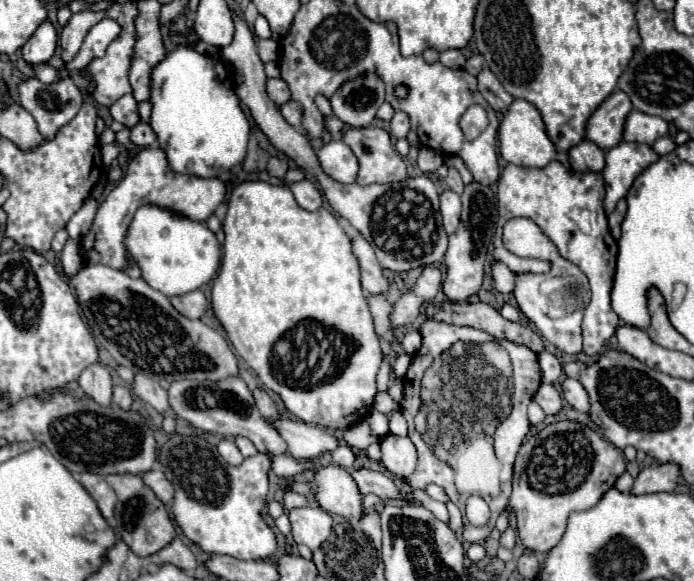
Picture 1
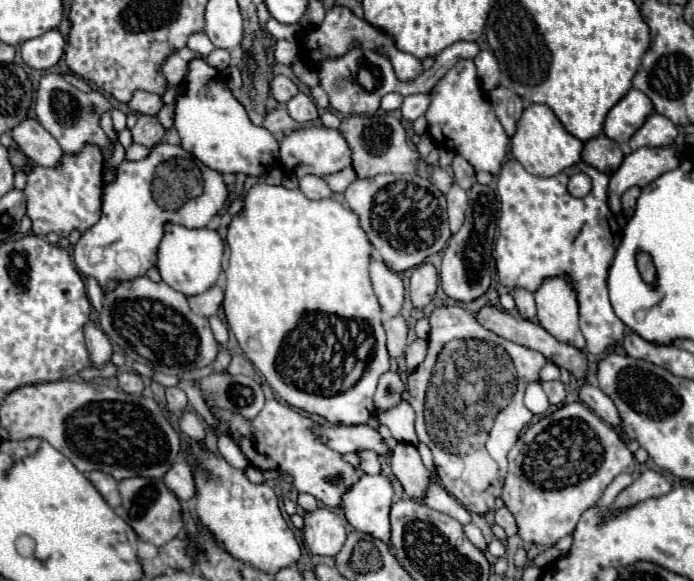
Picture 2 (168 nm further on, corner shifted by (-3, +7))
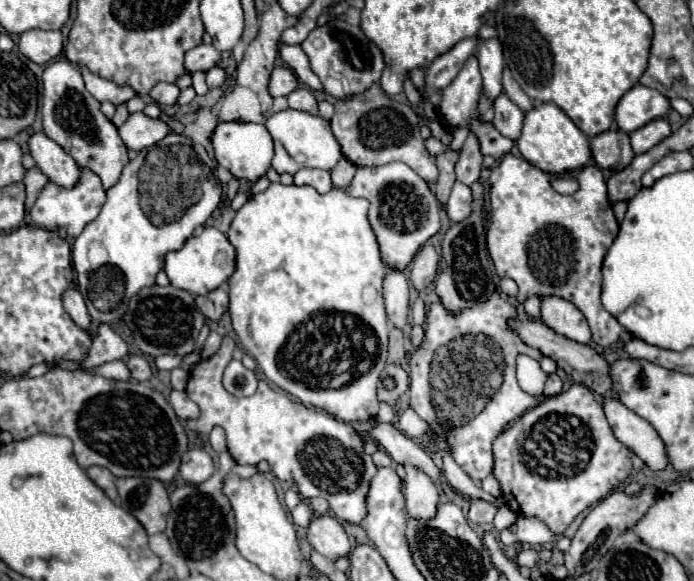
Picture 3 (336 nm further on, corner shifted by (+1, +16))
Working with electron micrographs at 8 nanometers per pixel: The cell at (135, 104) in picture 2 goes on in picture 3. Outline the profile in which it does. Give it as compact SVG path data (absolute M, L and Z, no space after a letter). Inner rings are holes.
M159 82L159 84L155 84L155 88L151 88L149 98L151 98L153 102L157 102L157 104L167 104L167 106L171 106L171 104L175 104L179 92L181 92L181 90L179 90L175 84Z

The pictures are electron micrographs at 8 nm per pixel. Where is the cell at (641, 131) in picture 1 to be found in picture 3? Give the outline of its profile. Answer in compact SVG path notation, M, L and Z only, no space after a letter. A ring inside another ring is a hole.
M655 118L651 122L647 122L645 126L641 126L639 130L631 132L631 146L637 154L647 152L649 148L653 148L655 144L659 144L663 138L667 138L671 134L671 126L665 118Z

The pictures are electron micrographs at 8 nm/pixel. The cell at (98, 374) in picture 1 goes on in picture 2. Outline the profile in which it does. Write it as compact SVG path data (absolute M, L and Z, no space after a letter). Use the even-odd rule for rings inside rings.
M93 321L85 323L85 345L87 345L87 351L89 351L95 367L101 367L101 365L109 363L111 343L109 343L107 335Z

